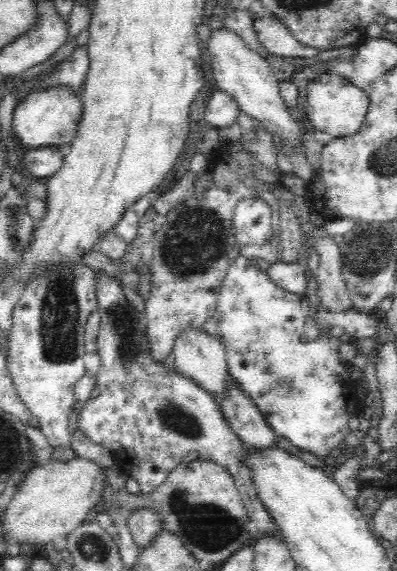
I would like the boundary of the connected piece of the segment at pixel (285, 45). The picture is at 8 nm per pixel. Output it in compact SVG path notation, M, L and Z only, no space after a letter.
M278 17L262 18L253 21L253 29L260 44L273 55L291 58L314 58L318 56L319 49L304 46L290 33Z

